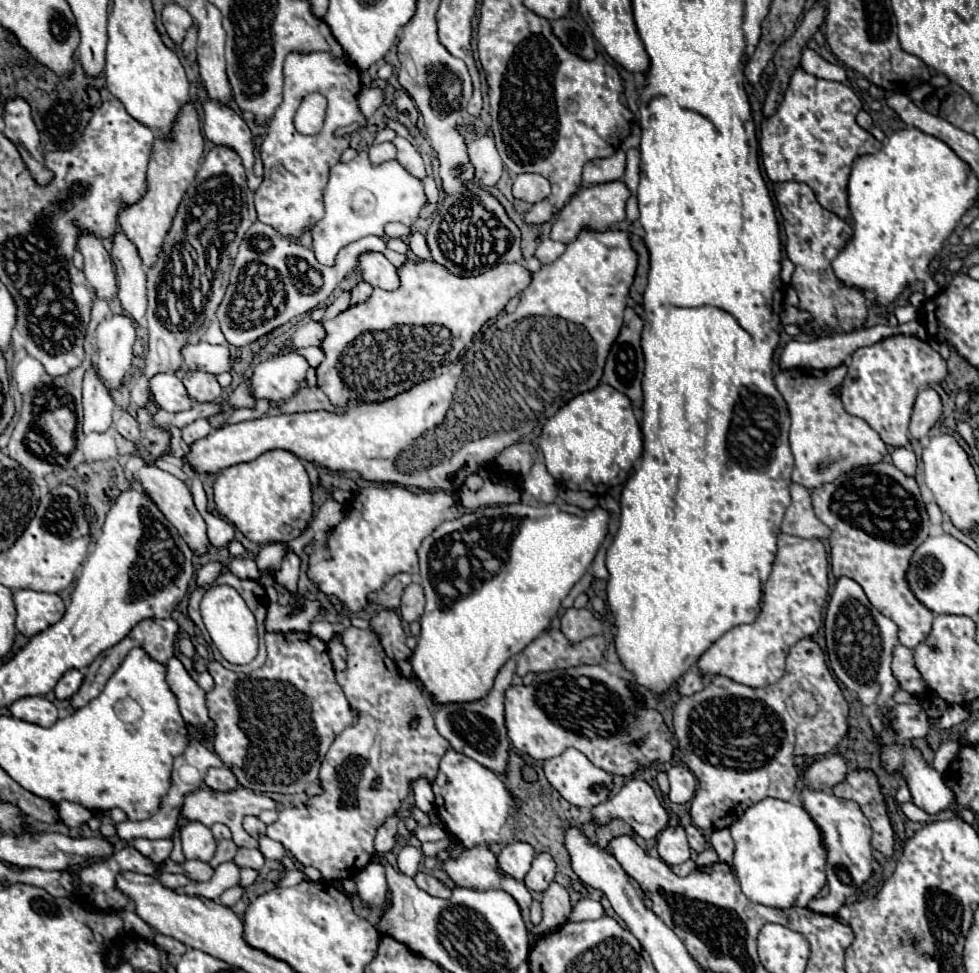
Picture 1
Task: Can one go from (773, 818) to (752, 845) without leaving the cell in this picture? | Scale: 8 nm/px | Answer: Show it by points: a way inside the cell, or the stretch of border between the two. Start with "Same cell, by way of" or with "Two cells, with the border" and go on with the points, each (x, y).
Same cell, by way of (775, 833)

